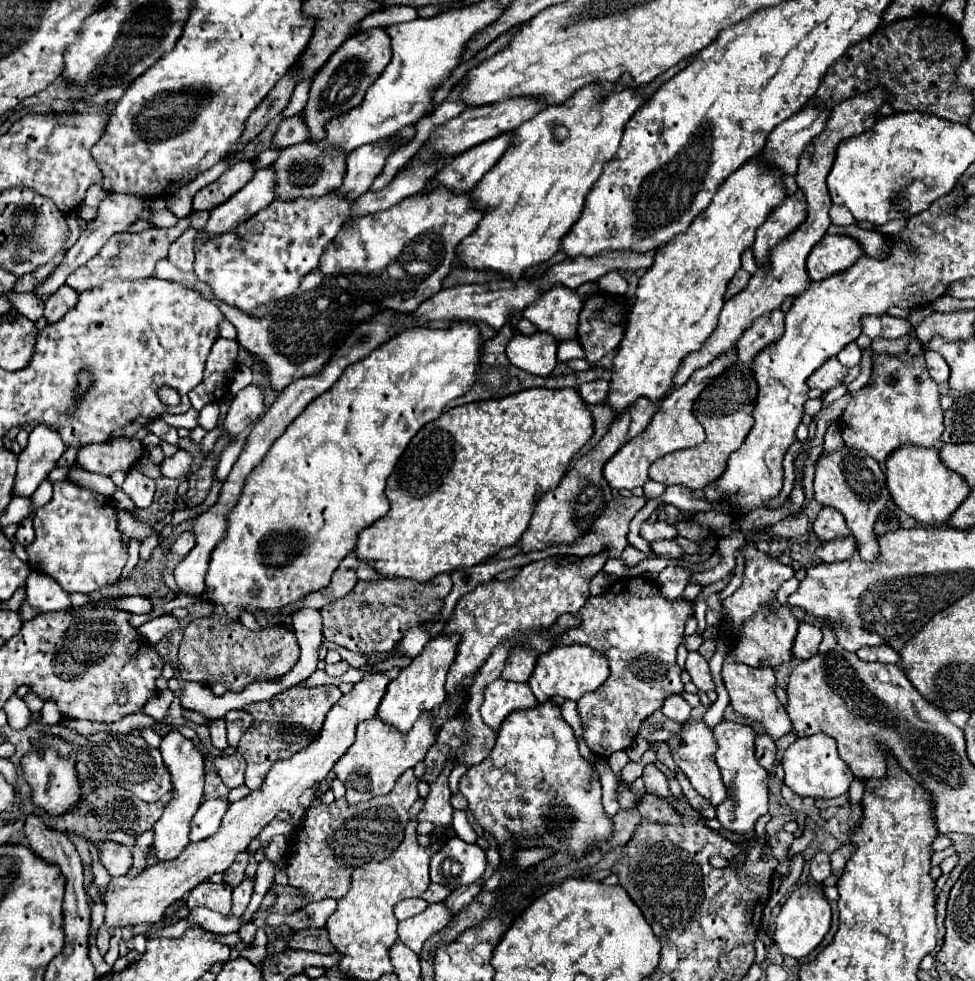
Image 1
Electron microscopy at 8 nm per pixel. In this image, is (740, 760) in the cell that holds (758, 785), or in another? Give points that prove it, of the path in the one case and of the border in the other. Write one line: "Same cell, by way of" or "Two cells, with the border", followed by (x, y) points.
Same cell, by way of (743, 775)

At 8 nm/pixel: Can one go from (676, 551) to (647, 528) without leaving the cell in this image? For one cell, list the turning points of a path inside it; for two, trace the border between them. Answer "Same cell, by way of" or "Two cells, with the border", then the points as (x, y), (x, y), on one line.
Two cells, with the border (651, 545), (653, 543), (656, 543), (658, 540), (676, 539)

